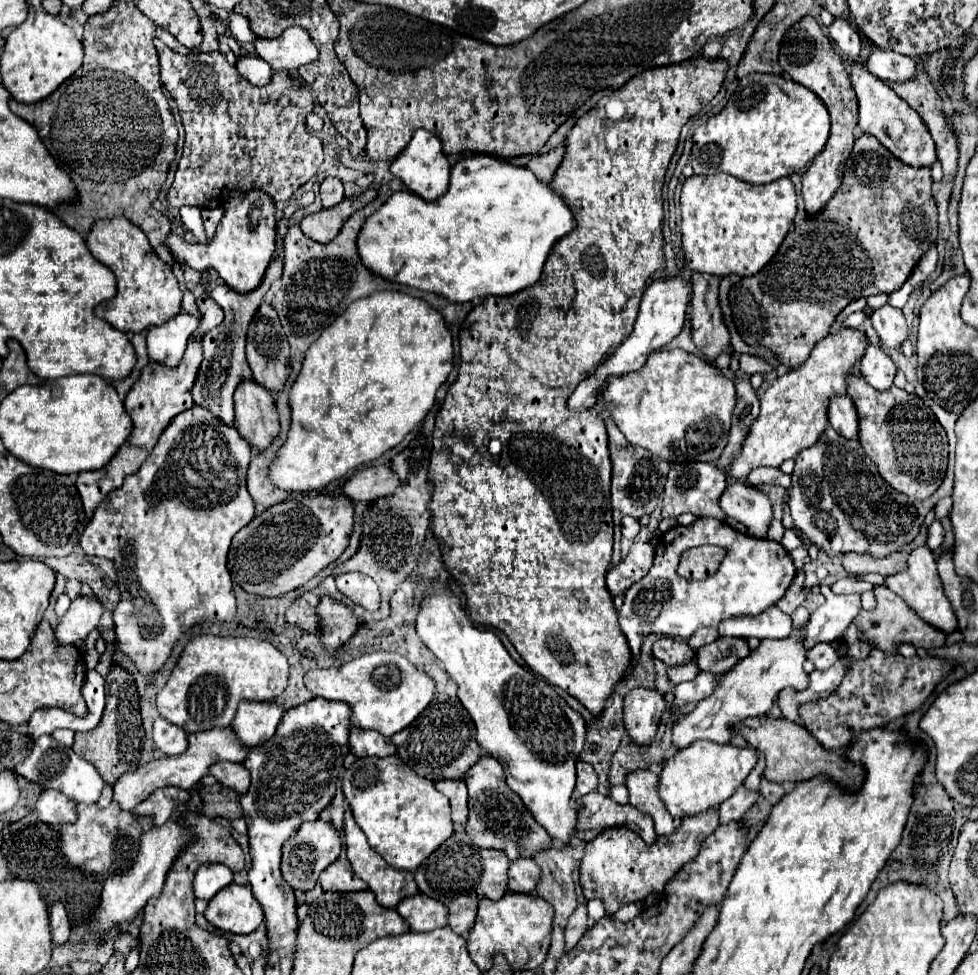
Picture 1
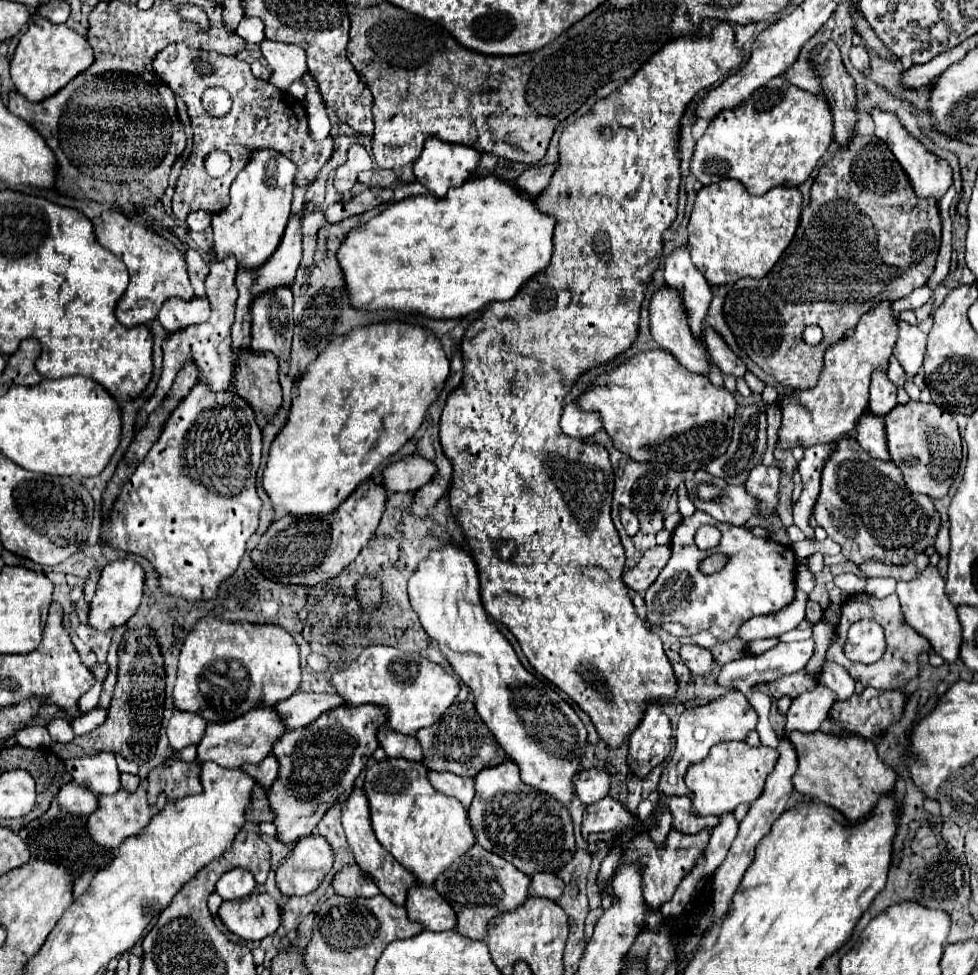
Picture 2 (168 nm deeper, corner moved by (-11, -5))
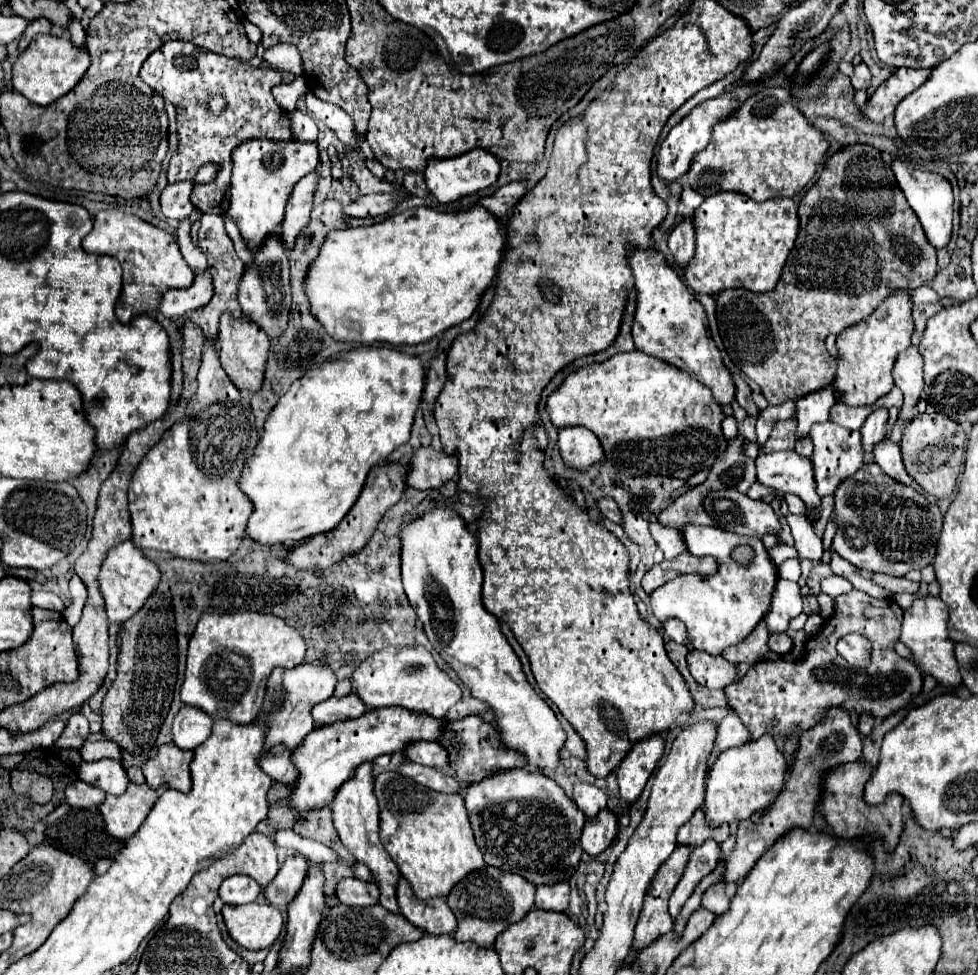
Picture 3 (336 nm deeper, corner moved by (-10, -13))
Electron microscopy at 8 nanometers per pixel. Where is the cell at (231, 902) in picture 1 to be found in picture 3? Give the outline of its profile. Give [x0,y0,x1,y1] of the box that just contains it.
[222,903,282,949]

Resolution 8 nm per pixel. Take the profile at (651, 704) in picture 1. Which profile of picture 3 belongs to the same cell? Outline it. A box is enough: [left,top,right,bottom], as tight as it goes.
[614,733,664,803]

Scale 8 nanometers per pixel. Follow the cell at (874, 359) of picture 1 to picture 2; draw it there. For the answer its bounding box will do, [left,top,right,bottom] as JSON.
[869,373,897,417]

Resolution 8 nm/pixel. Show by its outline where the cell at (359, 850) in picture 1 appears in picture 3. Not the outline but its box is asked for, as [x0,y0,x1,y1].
[332,763,400,913]

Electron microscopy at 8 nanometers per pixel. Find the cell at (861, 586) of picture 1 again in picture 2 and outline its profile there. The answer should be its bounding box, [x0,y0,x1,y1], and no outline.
[897,565,961,663]

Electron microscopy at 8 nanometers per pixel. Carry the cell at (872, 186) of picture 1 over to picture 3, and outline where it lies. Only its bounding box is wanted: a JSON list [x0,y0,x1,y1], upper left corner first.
[716,145,938,405]

